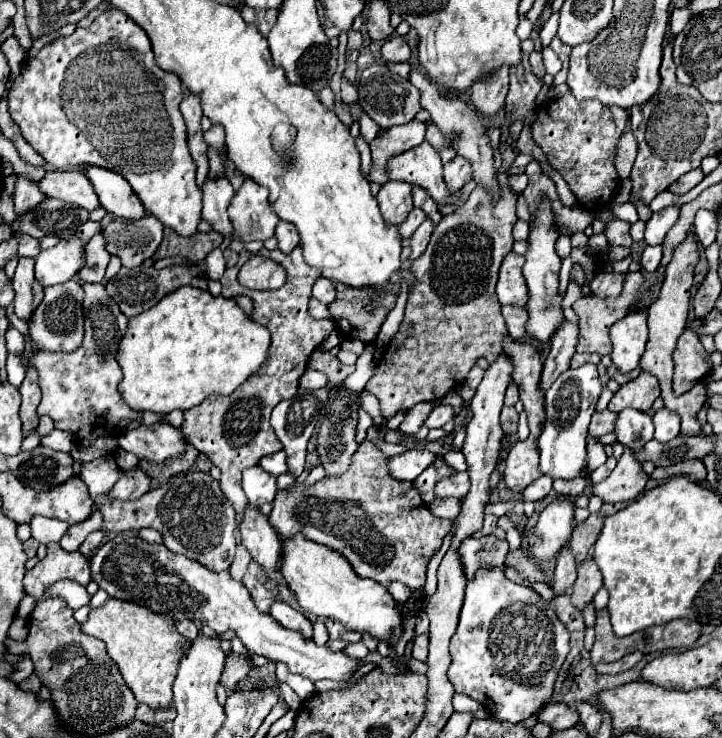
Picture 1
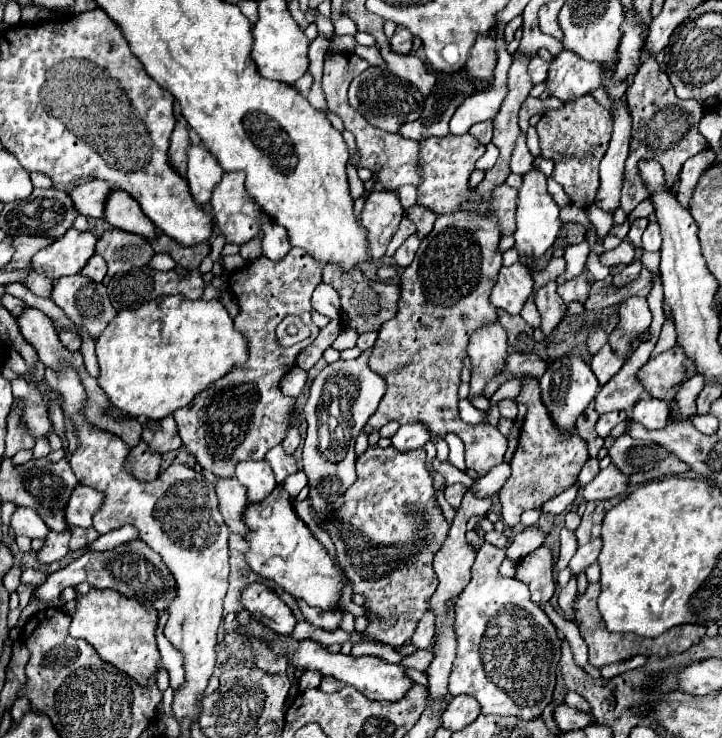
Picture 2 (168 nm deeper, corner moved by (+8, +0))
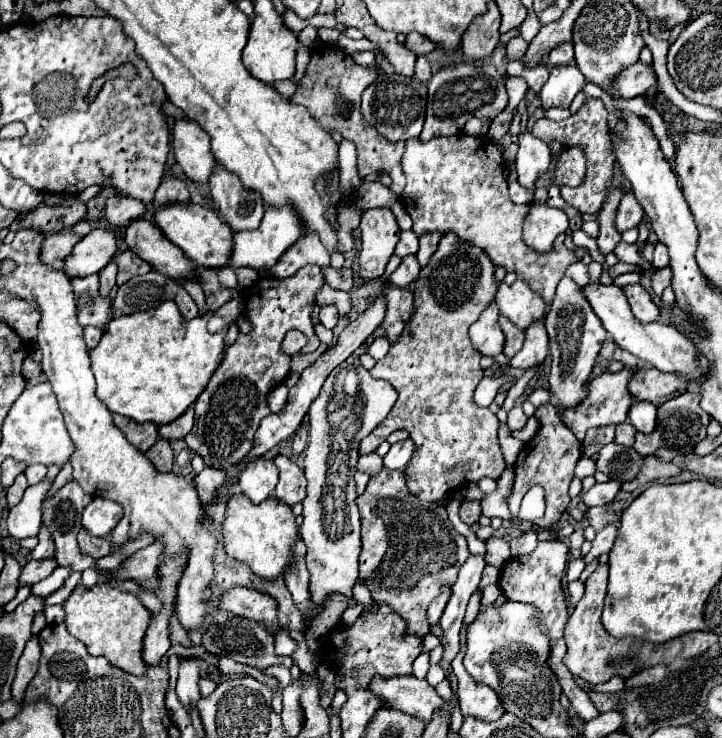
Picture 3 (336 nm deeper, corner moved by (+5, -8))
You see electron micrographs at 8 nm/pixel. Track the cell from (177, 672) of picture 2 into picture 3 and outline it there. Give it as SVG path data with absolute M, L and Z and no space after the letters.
M184 659L180 665L180 677L176 683L176 693L178 699L182 701L184 707L196 705L200 699L200 691L198 691L198 659Z

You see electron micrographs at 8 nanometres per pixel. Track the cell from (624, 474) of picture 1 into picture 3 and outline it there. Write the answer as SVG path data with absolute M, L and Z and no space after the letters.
M606 481L606 483L594 483L584 495L582 503L586 507L596 507L596 505L606 505L614 499L614 495L620 491L618 481Z

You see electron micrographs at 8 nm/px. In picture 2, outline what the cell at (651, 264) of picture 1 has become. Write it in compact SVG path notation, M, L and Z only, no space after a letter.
M633 261L633 263L629 263L619 275L615 275L613 277L613 281L615 281L615 285L617 287L623 287L623 285L627 285L627 283L631 283L633 279L637 279L639 277L639 271L641 271L641 261Z

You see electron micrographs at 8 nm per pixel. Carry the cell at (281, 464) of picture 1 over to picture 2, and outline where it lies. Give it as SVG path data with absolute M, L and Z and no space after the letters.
M281 445L273 447L273 449L267 453L265 461L271 465L277 483L283 483L283 479L285 479L287 475L291 475L291 473L297 471L297 463L295 463L295 459L293 459L291 455L287 455L287 453L281 449Z

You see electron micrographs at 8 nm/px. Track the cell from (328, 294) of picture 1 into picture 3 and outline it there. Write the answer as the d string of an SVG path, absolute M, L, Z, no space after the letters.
M326 305L320 309L320 323L328 329L334 329L338 323L338 309L334 305Z

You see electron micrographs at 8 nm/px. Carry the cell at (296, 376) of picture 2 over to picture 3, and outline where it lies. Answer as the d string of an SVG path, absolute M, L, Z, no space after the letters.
M282 383L282 385L278 385L276 389L272 389L268 393L268 407L270 407L270 411L278 413L284 407L286 399L288 399L288 387Z

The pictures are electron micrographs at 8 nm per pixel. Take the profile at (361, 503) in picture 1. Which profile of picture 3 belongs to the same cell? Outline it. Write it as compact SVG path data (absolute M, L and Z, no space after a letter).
M382 469L378 475L370 477L370 483L362 497L356 499L360 517L364 519L362 531L362 553L360 553L360 579L368 585L374 603L390 605L400 617L406 619L408 631L412 635L428 635L430 625L426 619L426 609L430 601L440 593L442 585L454 585L460 565L466 561L468 545L466 539L452 529L444 505L424 503L418 497L410 495L406 489L406 479L402 471Z

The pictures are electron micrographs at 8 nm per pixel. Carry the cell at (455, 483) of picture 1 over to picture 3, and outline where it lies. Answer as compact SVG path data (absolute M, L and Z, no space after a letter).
M464 501L462 507L460 507L460 519L466 523L466 525L474 525L482 515L482 507L478 501Z

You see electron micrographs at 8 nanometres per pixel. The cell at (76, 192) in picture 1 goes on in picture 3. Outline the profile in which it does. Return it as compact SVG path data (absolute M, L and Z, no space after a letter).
M112 197L106 203L106 219L110 225L126 227L130 221L140 219L146 213L146 205L132 197Z

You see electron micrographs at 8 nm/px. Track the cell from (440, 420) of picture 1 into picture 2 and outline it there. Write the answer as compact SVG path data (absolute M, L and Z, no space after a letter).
M405 423L397 429L397 433L391 437L391 443L399 451L409 451L409 449L419 449L429 441L431 433L427 433L425 425L419 423Z

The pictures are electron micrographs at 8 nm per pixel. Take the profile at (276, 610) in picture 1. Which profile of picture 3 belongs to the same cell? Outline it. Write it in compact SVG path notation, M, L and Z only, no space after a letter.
M232 587L232 589L222 591L218 607L224 611L232 611L234 615L254 619L254 621L266 625L266 629L270 629L274 623L278 623L276 601L270 595L262 595L262 593L246 589L246 587Z

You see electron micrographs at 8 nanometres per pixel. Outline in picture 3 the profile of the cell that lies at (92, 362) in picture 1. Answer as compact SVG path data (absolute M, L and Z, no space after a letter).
M98 275L88 277L72 277L76 305L78 305L78 323L82 327L106 327L112 319L110 299L98 293Z

